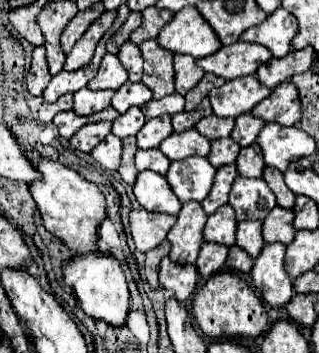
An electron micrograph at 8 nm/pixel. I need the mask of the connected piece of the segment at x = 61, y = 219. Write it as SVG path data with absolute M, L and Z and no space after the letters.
M28 154L28 160L42 174L36 182L30 182L30 194L38 204L44 228L50 234L62 238L62 242L76 254L98 250L98 246L96 246L98 228L106 216L106 202L104 202L104 196L98 190L98 186L84 180L76 170L72 170L56 160L36 156L36 154Z

